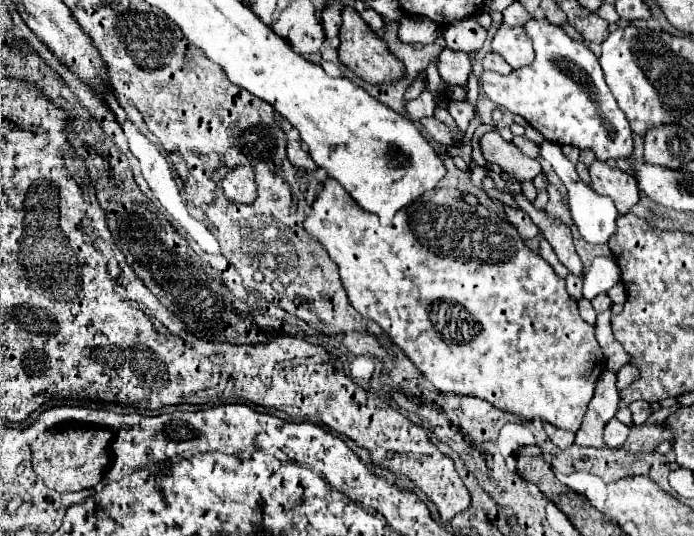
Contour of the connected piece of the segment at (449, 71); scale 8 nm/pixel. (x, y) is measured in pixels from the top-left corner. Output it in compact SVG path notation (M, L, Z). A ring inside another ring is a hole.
M444 48L438 56L438 72L448 86L464 86L470 74L470 60L466 52Z

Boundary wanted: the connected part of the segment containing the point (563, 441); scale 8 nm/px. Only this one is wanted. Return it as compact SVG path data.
M544 424L544 430L546 430L546 434L548 434L550 442L552 442L552 444L556 444L558 448L562 448L562 450L566 450L568 446L572 446L572 444L574 444L574 434L572 434L572 432L560 430L560 428L552 426L552 424Z

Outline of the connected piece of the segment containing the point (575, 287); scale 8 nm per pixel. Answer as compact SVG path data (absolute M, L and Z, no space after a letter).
M568 274L566 276L566 288L568 288L568 294L574 300L580 300L582 298L582 278L578 278L574 274Z

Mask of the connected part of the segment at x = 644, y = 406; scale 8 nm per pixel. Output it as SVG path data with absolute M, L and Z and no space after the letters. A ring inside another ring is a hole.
M636 400L636 402L628 404L628 408L630 408L630 412L632 412L632 420L634 420L634 424L642 424L642 422L646 422L648 416L652 414L650 404L644 402L644 400Z

